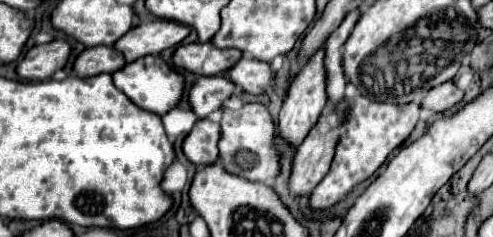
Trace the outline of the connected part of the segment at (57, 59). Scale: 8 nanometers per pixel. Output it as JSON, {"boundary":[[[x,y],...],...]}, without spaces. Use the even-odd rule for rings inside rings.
{"boundary":[[[53,40],[49,44],[33,46],[17,66],[17,74],[25,80],[47,80],[55,70],[65,68],[71,54],[71,46],[65,40]]]}

